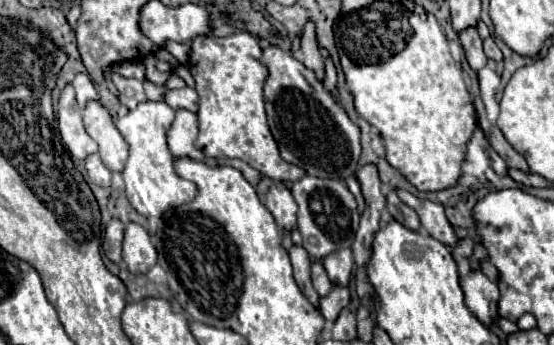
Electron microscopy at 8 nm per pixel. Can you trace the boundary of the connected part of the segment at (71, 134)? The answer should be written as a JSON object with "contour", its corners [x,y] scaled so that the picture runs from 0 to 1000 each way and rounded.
{"contour":[[[121,246],[110,264],[103,339],[106,339],[110,409],[117,414],[117,426],[125,432],[132,461],[153,461],[157,449],[175,443],[175,414],[157,391],[157,380],[150,368],[146,328],[135,304],[135,264],[128,246]]]}

